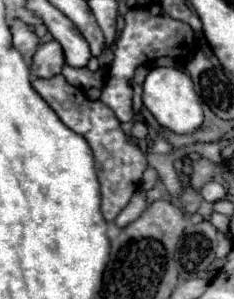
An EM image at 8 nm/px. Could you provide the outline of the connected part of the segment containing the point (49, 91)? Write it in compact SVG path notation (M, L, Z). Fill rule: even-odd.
M62 74L48 78L48 80L36 78L32 82L32 88L48 102L48 106L60 116L60 120L70 130L82 134L86 138L86 142L90 144L90 148L94 152L94 162L96 162L94 168L96 168L96 174L100 180L102 214L108 222L112 222L120 214L120 210L128 204L132 194L136 192L142 172L148 168L146 156L140 152L138 146L130 146L124 130L120 128L118 118L106 104L102 104L100 100L88 100L84 96L84 90L68 84Z

